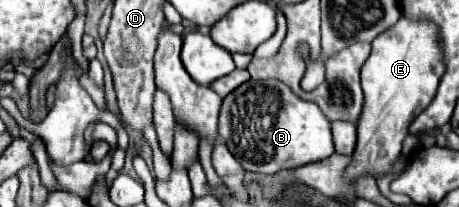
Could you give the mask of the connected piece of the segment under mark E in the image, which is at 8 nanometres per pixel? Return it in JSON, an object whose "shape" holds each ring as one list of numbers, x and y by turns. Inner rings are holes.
{"shape":[[402,17,396,27,390,27,372,41,372,53,362,65,364,111,358,121,358,143,352,165,346,171,348,177,358,177,362,173,376,175,392,167,392,159,398,159,402,151,402,141,408,135,410,123,436,95,442,73,442,45,434,23,408,21]]}

